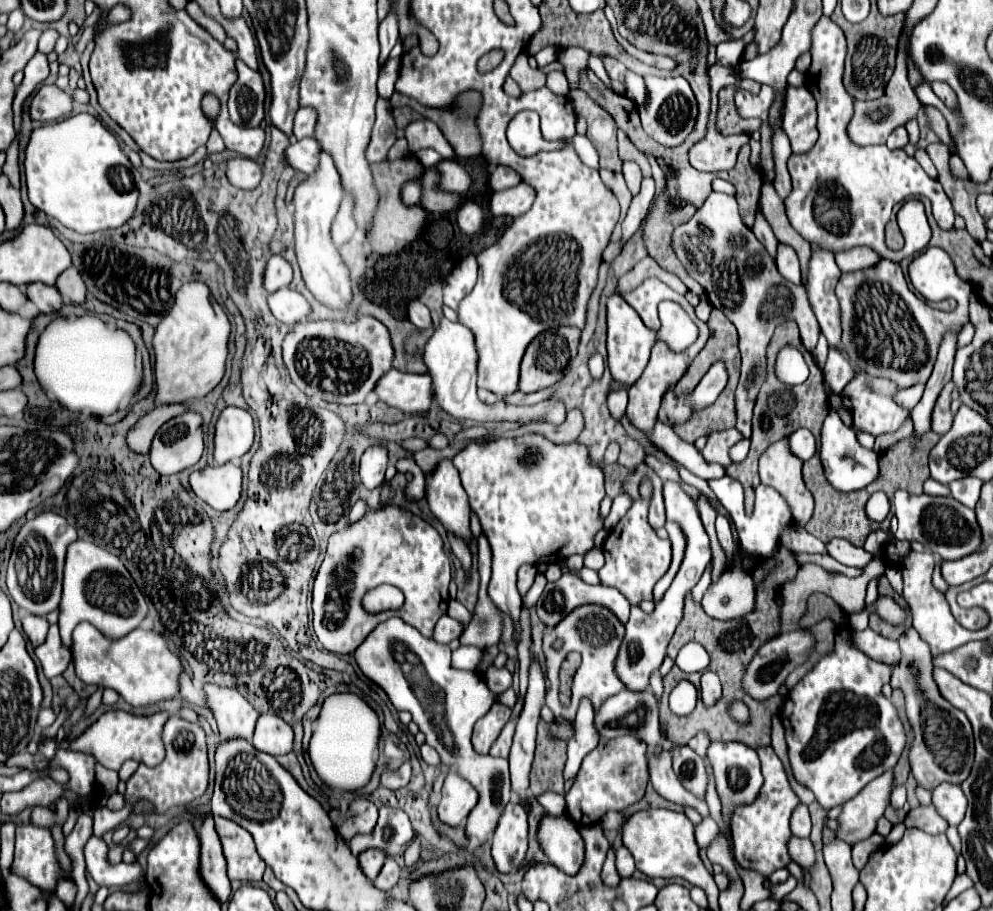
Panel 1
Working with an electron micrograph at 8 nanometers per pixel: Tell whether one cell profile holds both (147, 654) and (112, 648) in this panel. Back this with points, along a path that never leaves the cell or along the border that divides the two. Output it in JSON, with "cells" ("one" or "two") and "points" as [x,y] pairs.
{"cells":"one","points":[[129,660]]}

